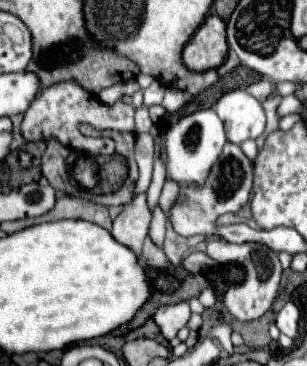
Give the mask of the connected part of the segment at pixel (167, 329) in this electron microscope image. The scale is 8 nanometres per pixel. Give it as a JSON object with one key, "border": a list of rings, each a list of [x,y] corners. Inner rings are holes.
{"border":[[[179,302],[179,304],[173,304],[173,306],[161,306],[155,314],[153,314],[153,320],[155,324],[159,326],[161,334],[171,340],[177,336],[177,332],[187,326],[187,320],[191,316],[191,310],[189,310],[189,304],[187,302]]]}

